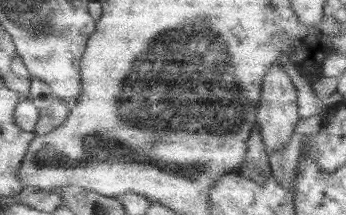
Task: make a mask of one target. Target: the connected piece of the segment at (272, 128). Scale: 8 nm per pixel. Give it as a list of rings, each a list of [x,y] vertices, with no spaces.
[[[273,62],[267,75],[263,77],[261,83],[261,99],[259,99],[259,109],[257,109],[256,124],[263,139],[266,153],[272,154],[274,150],[283,150],[293,136],[296,124],[300,118],[298,114],[297,89],[286,74],[280,62]]]

